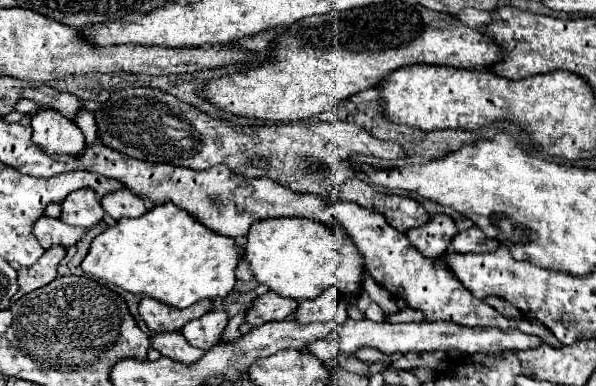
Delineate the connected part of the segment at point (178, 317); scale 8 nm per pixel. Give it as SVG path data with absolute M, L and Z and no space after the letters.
M144 296L140 300L140 306L138 306L142 320L146 322L146 326L152 332L180 330L186 322L196 320L198 316L210 312L210 308L212 308L210 300L198 300L196 304L184 308L184 310L178 310L178 308L162 304L162 302L154 300L154 298L148 298L148 296Z

